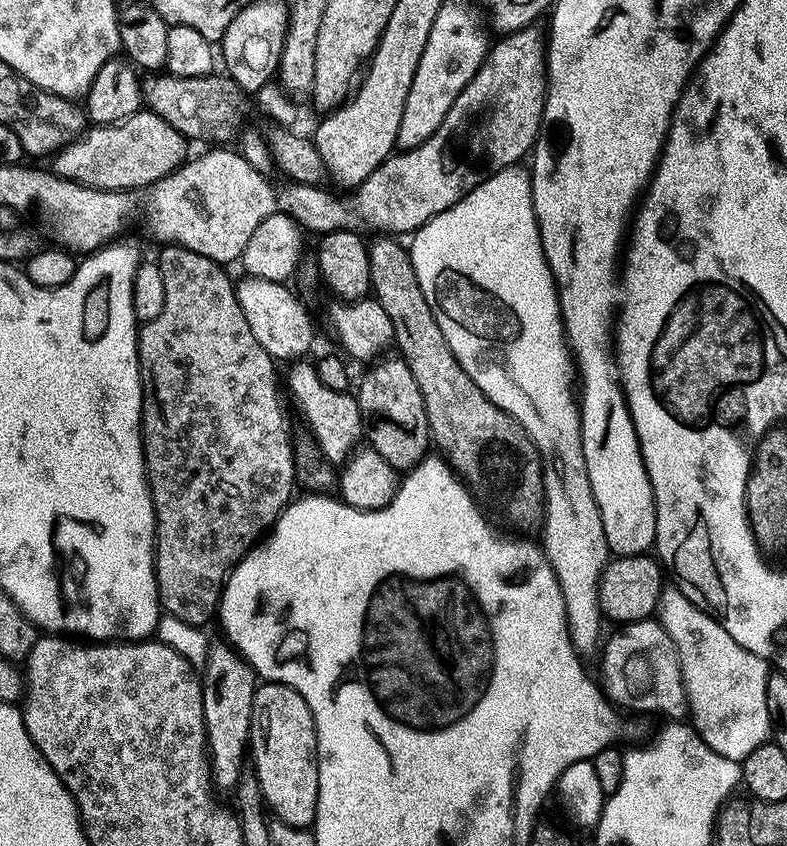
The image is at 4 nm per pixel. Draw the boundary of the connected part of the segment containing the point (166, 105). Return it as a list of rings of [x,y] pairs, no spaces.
[[[152,74],[142,84],[142,100],[147,111],[158,114],[164,119],[165,125],[171,131],[181,132],[189,141],[192,140],[216,140],[212,142],[228,142],[232,135],[237,135],[236,127],[240,124],[240,104],[236,101],[237,89],[227,75],[209,74],[198,78],[182,78],[171,74]]]

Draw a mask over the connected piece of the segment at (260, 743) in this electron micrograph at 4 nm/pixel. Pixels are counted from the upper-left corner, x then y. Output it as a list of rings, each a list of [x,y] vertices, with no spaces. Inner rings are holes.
[[[261,683],[254,694],[252,729],[248,739],[250,741],[250,764],[264,795],[267,811],[281,824],[303,830],[311,829],[316,823],[316,807],[318,806],[316,727],[314,718],[310,714],[310,706],[306,706],[302,694],[298,694],[298,690],[285,684]]]

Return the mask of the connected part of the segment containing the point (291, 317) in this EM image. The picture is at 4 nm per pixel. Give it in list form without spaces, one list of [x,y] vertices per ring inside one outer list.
[[[245,275],[242,278],[235,283],[236,297],[258,344],[278,362],[292,362],[309,355],[314,344],[314,328],[305,308],[286,288],[288,286],[256,276]]]

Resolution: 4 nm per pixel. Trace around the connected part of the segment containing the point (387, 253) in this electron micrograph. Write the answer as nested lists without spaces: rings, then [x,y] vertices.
[[[380,234],[375,238],[376,241],[368,244],[368,257],[372,267],[370,292],[390,318],[394,348],[400,351],[397,352],[399,359],[410,366],[410,374],[414,374],[414,382],[418,382],[422,390],[430,440],[435,451],[456,472],[464,470],[464,454],[468,456],[468,444],[472,444],[474,440],[496,436],[514,442],[514,436],[528,436],[519,422],[506,414],[506,410],[486,398],[486,394],[474,383],[470,374],[462,370],[458,358],[454,358],[442,334],[442,326],[438,326],[430,310],[430,302],[426,302],[426,294],[422,294],[422,286],[418,286],[418,274],[414,274],[409,249],[405,245],[403,248],[396,241],[399,239],[388,234]]]

